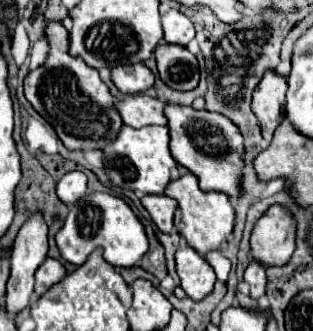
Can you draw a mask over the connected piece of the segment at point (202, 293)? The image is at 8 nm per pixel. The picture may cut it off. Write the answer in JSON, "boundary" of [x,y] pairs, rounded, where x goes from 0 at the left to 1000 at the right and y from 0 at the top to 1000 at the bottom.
{"boundary":[[[607,743],[562,761],[562,822],[575,864],[613,906],[652,906],[684,870],[690,834],[677,804]]]}

